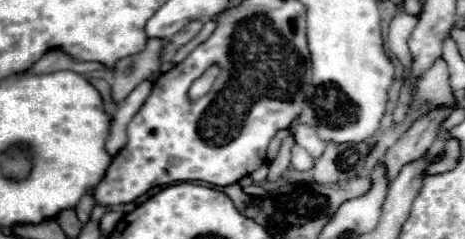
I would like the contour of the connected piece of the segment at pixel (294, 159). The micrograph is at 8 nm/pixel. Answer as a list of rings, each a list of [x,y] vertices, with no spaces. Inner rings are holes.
[[[293,145],[291,149],[291,165],[297,171],[309,171],[313,167],[313,157],[299,145]]]

